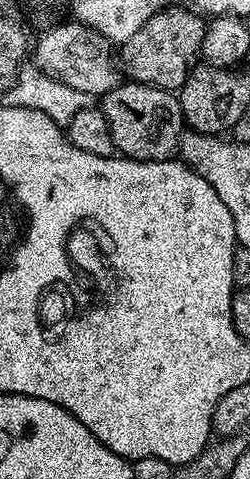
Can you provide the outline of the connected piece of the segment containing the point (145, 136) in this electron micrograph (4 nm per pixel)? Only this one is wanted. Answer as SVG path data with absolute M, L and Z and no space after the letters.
M122 80L107 94L101 95L100 109L104 112L104 120L108 120L108 132L112 134L114 149L121 157L134 158L137 162L169 162L179 153L180 143L184 138L184 133L182 134L184 123L182 105L178 103L177 93L139 82Z

